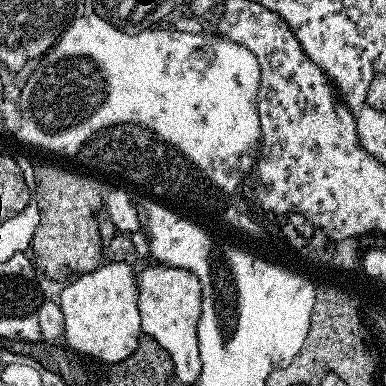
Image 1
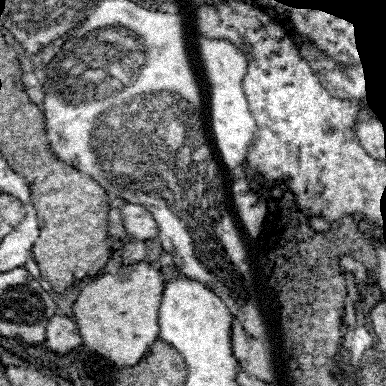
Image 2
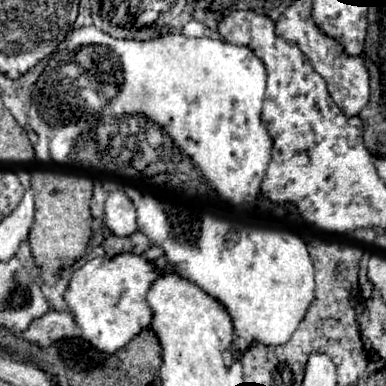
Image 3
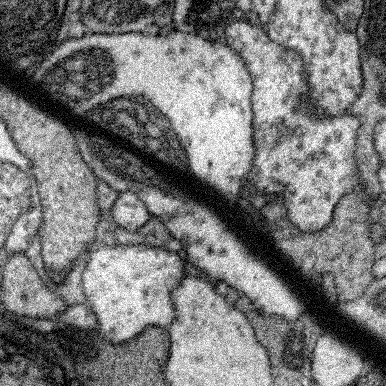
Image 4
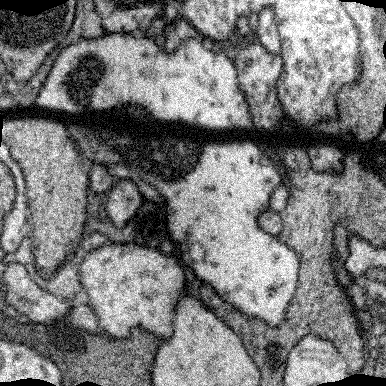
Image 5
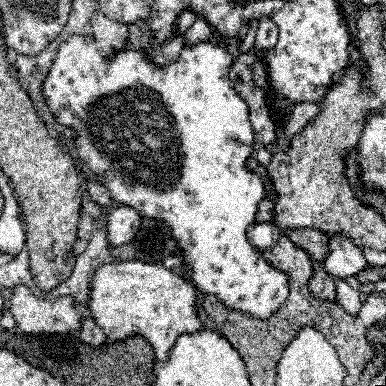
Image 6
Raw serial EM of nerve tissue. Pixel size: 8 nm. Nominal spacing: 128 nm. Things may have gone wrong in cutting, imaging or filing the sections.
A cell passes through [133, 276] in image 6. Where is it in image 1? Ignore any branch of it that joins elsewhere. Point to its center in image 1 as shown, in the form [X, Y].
[102, 319]

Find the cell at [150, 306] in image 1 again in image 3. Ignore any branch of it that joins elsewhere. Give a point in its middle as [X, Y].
[194, 332]

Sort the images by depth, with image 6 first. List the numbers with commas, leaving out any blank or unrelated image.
6, 5, 4, 3, 2, 1

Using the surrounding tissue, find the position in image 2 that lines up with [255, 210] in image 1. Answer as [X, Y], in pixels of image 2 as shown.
[255, 181]

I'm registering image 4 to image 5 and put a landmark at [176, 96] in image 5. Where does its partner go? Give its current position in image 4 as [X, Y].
[171, 86]

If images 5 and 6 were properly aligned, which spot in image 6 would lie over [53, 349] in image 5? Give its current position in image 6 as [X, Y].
[50, 365]

